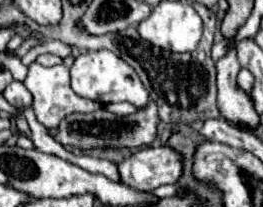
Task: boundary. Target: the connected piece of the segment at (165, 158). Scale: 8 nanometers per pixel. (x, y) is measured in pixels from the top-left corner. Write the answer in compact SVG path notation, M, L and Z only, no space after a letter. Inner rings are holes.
M167 145L145 147L117 167L125 185L137 191L153 191L165 183L177 185L183 175L183 155Z

